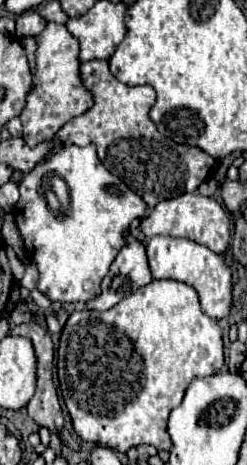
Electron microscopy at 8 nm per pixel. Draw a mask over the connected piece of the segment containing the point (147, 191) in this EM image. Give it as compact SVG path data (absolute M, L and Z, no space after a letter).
M108 60L84 62L80 66L80 74L84 78L84 84L88 86L88 90L94 96L94 106L86 114L72 118L68 124L64 124L58 130L58 138L62 138L64 142L70 142L70 144L76 144L76 146L96 144L98 158L104 162L104 166L112 174L116 174L130 190L136 190L136 194L140 194L150 208L154 208L160 200L176 198L184 192L194 192L212 174L214 164L216 164L216 160L212 156L208 156L206 152L202 152L196 146L174 144L170 138L166 138L158 132L156 124L148 116L150 108L156 102L156 92L150 86L126 86L126 84L122 84L120 80L116 80L112 76Z

